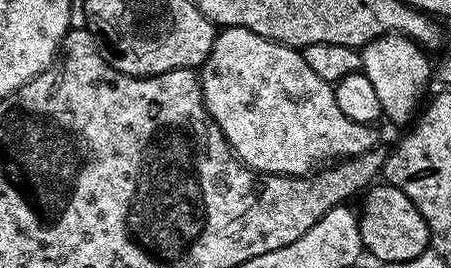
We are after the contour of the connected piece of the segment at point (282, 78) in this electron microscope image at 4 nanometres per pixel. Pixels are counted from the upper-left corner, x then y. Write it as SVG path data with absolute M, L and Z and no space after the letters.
M223 27L216 32L213 51L209 51L199 73L199 86L203 89L205 107L225 135L229 147L256 173L305 177L320 167L356 157L380 144L378 128L348 119L341 107L337 107L332 82L318 77L309 63L305 63L298 48L270 41L248 29Z

